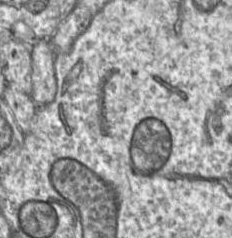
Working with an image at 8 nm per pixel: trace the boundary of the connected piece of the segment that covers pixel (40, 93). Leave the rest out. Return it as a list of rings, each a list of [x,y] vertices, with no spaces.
[[[49,39],[33,45],[32,52],[32,93],[37,106],[51,103],[56,95],[55,54]]]

